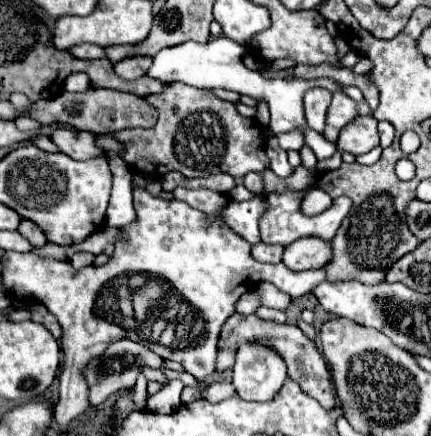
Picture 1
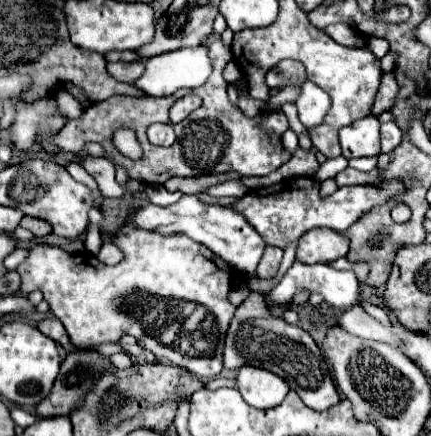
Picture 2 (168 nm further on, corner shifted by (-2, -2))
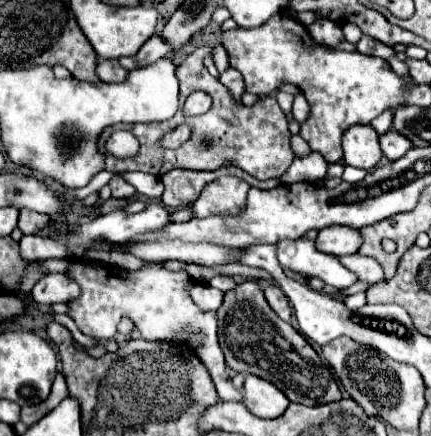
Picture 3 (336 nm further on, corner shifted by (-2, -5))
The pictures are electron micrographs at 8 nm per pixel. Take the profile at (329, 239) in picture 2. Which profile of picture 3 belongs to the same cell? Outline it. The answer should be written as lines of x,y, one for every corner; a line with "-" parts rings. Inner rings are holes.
324,228
318,232
316,250
328,252
332,256
356,254
360,248
360,232
352,232
352,228

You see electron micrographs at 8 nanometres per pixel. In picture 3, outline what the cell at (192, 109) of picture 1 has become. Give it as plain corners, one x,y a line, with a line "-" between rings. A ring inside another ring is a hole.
202,46
196,48
180,66
178,66
178,76
180,76
180,104
184,104
186,96
202,90
206,94
212,96
212,108
202,114
202,116
194,116
194,118
186,118
182,114
182,108
164,122
150,122
150,124
114,124
110,128
106,128
100,136
98,136
98,150
104,152
104,142
108,140
108,134
114,130
132,130
132,134
140,140
140,152
134,158
128,160
118,160
110,154
106,154
106,170
112,174
122,174
122,172
148,172
154,176
164,176
170,170
218,170
224,164
232,164
242,168
244,172
248,172
250,176
258,178
258,180
268,180
268,178
280,178
288,166
292,164
292,160
296,158
292,146
290,146
290,130
288,130
288,122
284,112
280,110
276,96
262,96
254,106
246,108
234,102
232,94
228,92
228,88
224,84
220,84
214,76
210,76
210,72
204,66
204,56
212,56
212,46
-
180,124
186,124
192,128
192,136
190,140
186,140
178,150
162,150
158,140
162,136
162,132
168,132

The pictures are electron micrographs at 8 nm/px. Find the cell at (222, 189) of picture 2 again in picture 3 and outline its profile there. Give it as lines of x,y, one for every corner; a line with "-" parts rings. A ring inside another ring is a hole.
222,176
204,186
200,198
194,202
194,216
212,216
216,212
240,212
250,186
232,176

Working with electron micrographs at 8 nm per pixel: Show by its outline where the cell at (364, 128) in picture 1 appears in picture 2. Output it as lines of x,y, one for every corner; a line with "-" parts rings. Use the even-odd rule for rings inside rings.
374,115
354,121
340,129
340,145
342,155
346,159
352,157
374,157
380,153
380,123

